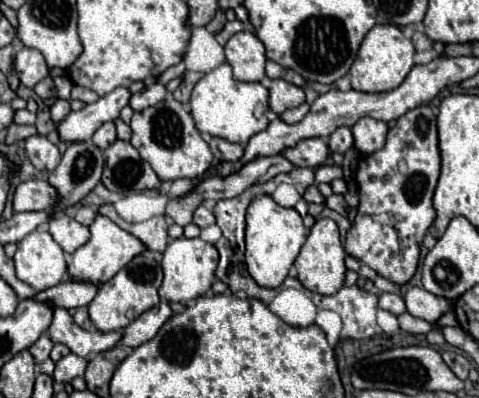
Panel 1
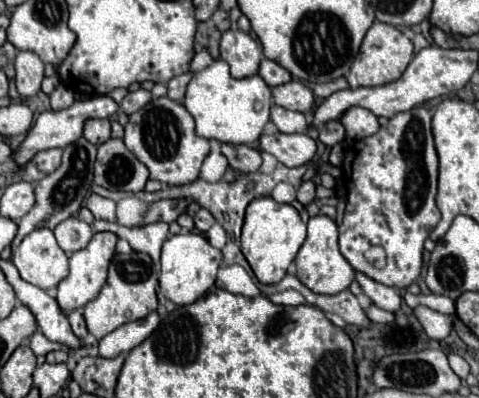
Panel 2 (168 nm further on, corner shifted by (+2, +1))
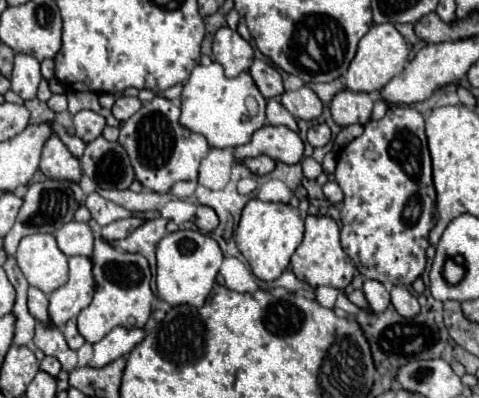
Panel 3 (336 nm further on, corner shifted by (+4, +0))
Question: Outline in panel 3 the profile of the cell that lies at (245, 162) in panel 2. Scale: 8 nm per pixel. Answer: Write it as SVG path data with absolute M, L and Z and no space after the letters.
M268 156L244 158L244 160L242 160L242 164L244 164L250 172L254 172L256 176L264 176L264 174L272 172L272 170L274 170L274 166L276 166L276 162L274 162L272 158L268 158Z

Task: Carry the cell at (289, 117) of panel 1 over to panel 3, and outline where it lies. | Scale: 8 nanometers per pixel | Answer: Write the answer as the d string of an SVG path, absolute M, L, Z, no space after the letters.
M268 100L268 106L266 106L266 120L274 126L286 126L294 132L298 132L298 124L296 124L296 118L292 114L288 114L288 110L284 110L284 106L276 100Z

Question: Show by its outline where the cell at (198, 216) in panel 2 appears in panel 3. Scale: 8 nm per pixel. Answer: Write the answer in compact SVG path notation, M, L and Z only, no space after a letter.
M198 206L198 210L196 210L196 226L204 234L212 232L218 226L216 212L212 208L208 208L208 206Z

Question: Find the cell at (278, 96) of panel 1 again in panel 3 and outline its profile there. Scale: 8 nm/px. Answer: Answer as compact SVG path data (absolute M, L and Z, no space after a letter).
M302 86L300 90L284 92L280 98L282 98L284 108L292 116L302 118L302 120L316 120L322 114L322 108L324 108L320 98L308 86Z

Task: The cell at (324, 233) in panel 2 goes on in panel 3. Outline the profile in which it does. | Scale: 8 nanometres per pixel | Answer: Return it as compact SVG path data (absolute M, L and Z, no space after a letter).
M308 216L304 221L304 226L304 240L292 254L292 262L290 262L296 278L310 284L312 288L332 286L336 290L344 290L352 282L354 264L340 246L338 224L330 216Z

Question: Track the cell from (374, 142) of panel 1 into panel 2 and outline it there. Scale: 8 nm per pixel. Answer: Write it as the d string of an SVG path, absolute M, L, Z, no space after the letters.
M350 107L342 113L340 123L346 129L346 139L348 141L358 141L368 135L374 135L378 131L378 119L374 113L362 107Z

